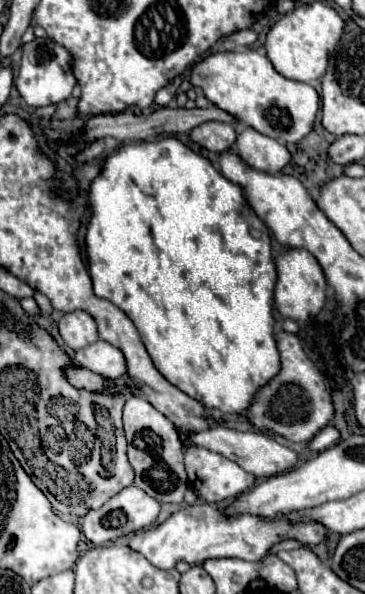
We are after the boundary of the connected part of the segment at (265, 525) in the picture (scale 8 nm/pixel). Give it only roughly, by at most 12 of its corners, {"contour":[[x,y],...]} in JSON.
{"contour":[[197,502],[133,532],[161,570],[209,558],[257,562],[271,544],[323,542],[321,526],[277,526]]}

